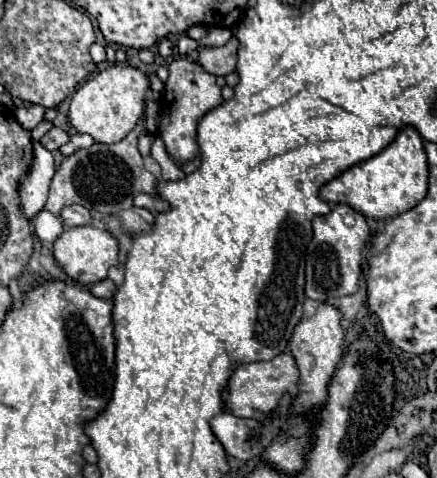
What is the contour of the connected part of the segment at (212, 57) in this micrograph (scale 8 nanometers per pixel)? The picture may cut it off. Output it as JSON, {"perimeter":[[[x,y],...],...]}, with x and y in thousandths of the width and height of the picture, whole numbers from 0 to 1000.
{"perimeter":[[[545,52],[531,56],[531,82],[508,98],[471,98],[458,107],[453,132],[485,157],[517,161],[522,153],[540,149],[540,107],[545,107],[545,82],[540,82]]]}

